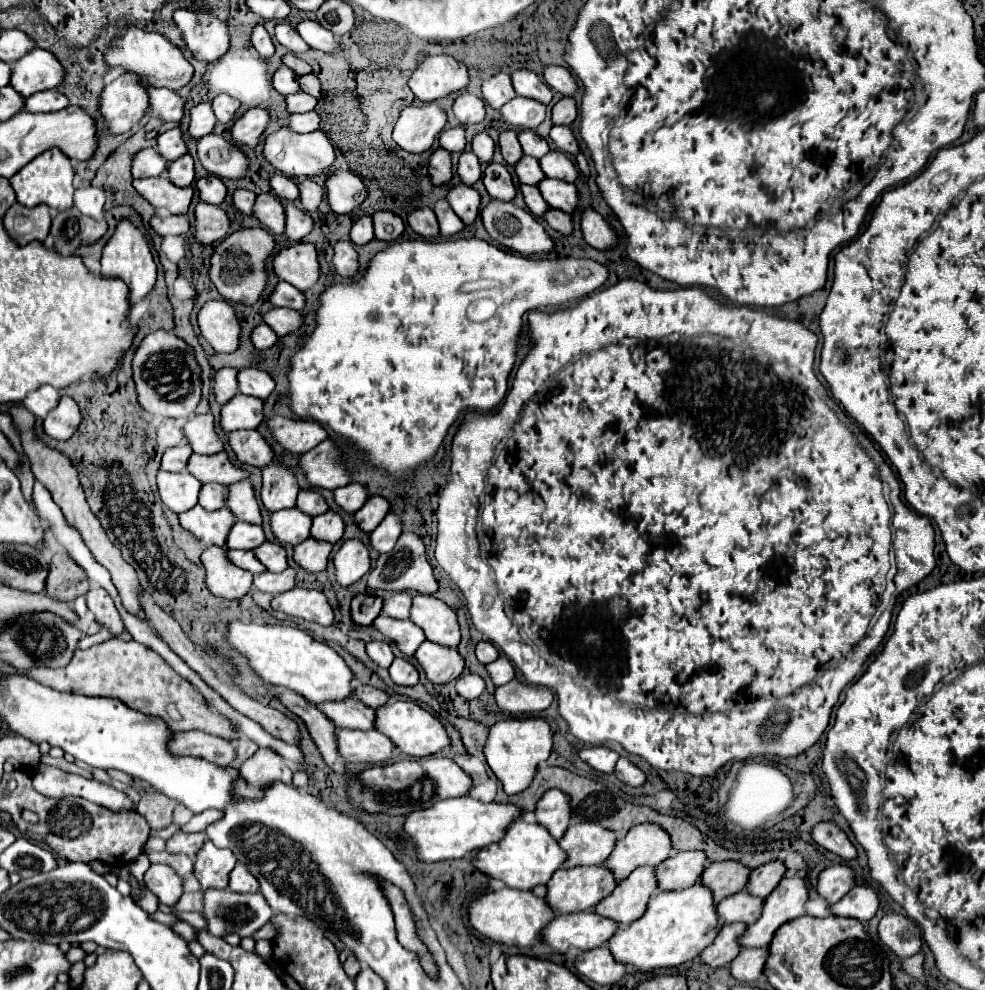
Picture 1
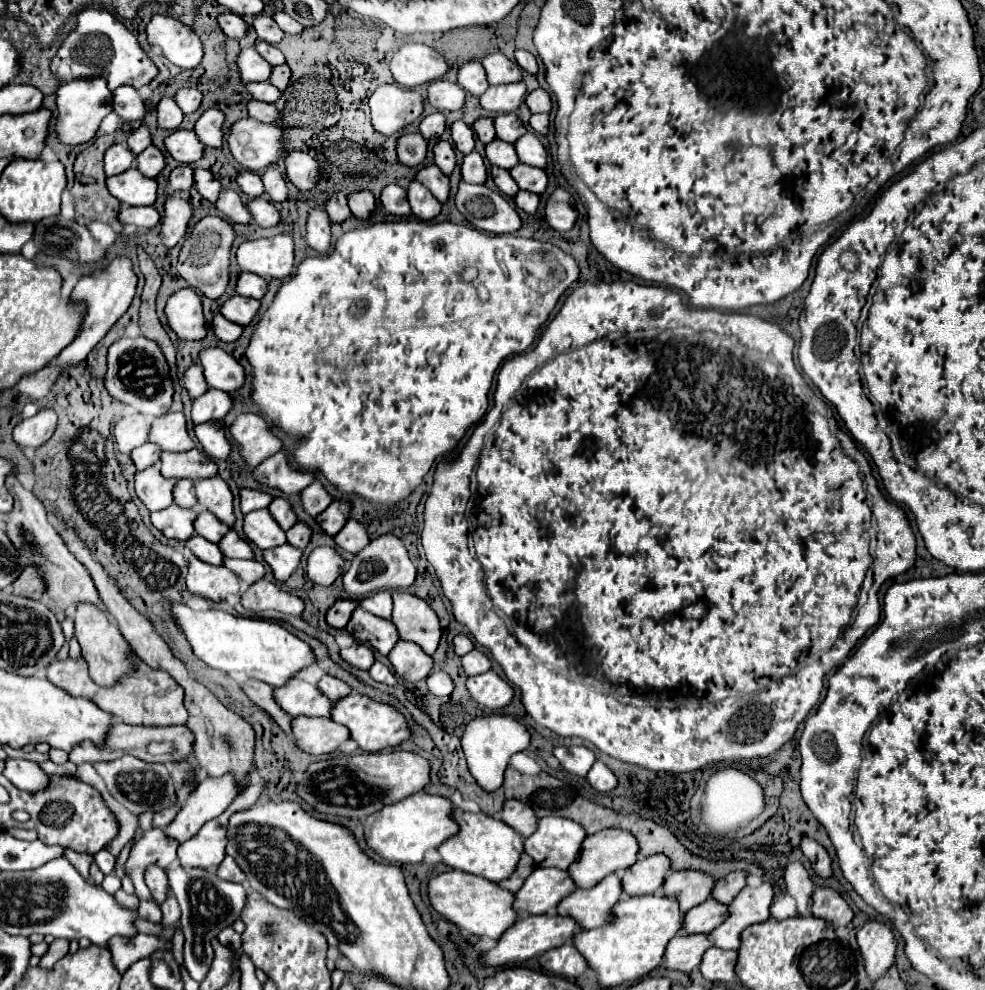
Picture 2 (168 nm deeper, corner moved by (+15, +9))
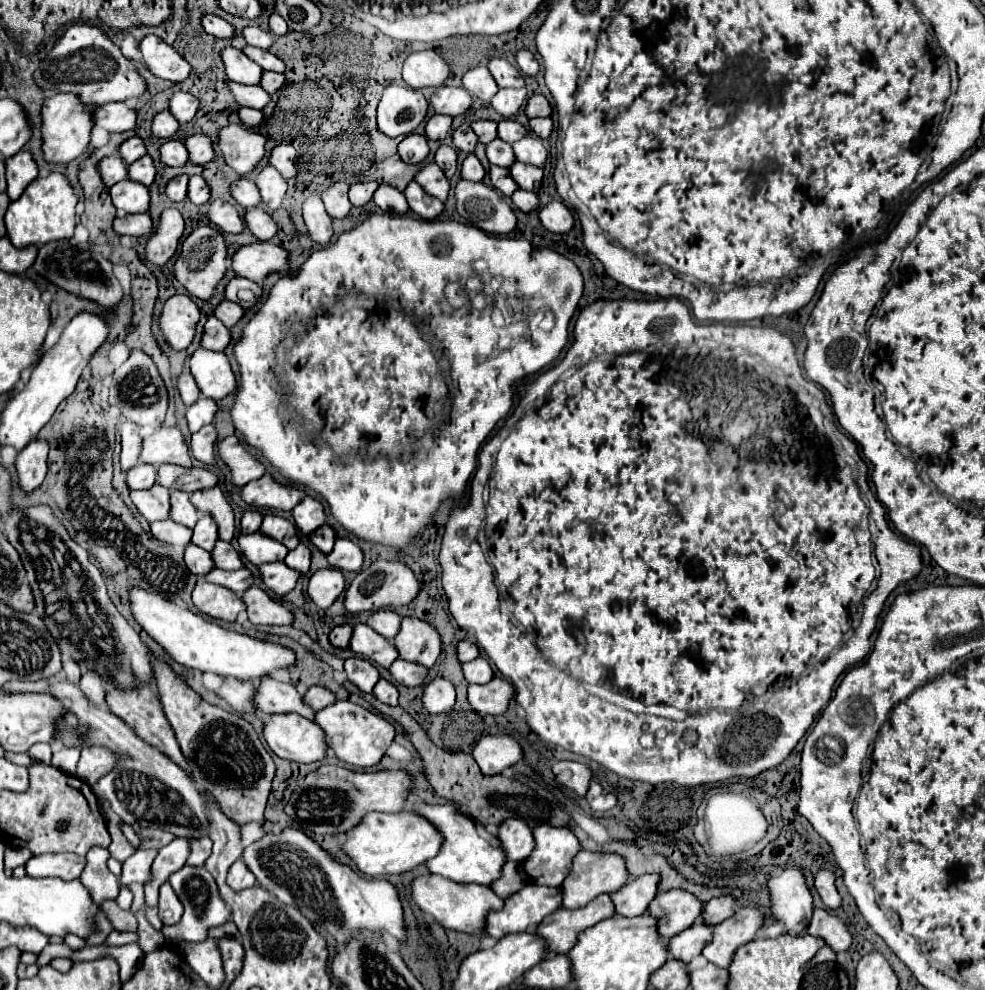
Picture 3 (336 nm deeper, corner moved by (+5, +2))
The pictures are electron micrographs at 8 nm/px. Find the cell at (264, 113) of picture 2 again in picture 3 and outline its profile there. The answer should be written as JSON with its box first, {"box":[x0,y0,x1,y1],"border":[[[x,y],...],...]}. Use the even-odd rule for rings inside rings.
{"box":[240,108,264,128],"border":[[[240,108],[240,120],[242,120],[244,126],[258,128],[258,126],[264,124],[264,112],[254,110],[254,108]]]}

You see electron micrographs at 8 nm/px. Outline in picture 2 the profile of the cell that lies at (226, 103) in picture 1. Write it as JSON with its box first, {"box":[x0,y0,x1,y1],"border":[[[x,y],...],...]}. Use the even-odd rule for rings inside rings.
{"box":[174,89,202,113],"border":[[[178,89],[174,95],[174,101],[184,113],[192,113],[200,107],[202,93],[198,89]]]}

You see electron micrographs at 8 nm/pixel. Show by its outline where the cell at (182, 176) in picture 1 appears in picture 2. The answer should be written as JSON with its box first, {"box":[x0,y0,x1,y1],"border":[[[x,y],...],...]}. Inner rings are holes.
{"box":[136,145,164,179],"border":[[[150,145],[148,149],[144,149],[140,155],[136,155],[136,169],[144,175],[154,179],[162,169],[164,169],[164,155]]]}

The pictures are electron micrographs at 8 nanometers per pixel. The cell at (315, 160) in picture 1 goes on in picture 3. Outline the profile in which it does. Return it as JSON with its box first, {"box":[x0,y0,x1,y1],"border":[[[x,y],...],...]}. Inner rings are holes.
{"box":[218,124,266,176],"border":[[[230,124],[220,130],[218,148],[224,154],[226,164],[244,176],[252,172],[266,156],[266,142],[266,134],[252,132],[240,124]]]}

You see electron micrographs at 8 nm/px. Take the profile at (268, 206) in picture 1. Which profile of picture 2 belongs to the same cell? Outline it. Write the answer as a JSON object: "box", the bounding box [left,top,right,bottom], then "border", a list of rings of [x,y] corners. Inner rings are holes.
{"box":[214,189,252,223],"border":[[[222,189],[214,207],[232,223],[252,223],[252,215],[248,215],[248,207],[242,203],[238,191]]]}

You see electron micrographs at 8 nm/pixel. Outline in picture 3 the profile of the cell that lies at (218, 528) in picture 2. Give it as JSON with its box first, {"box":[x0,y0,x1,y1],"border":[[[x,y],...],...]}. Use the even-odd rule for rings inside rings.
{"box":[192,516,218,550],"border":[[[200,516],[196,528],[194,528],[194,536],[192,536],[192,542],[196,546],[202,546],[204,550],[212,550],[214,544],[218,540],[218,526],[214,526],[212,518],[210,516]]]}

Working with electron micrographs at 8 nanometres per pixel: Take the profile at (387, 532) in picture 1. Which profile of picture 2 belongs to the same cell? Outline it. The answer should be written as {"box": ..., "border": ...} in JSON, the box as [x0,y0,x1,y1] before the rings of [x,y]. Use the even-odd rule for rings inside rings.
{"box":[334,519,370,555],"border":[[[348,519],[348,523],[342,527],[342,531],[338,535],[334,535],[334,543],[336,543],[336,547],[356,555],[370,543],[370,539],[368,539],[368,533],[362,523]]]}

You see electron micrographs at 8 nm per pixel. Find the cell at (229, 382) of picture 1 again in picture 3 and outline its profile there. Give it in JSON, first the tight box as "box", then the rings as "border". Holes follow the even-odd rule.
{"box":[178,370,202,406],"border":[[[188,370],[180,374],[180,378],[178,378],[178,390],[180,390],[180,396],[182,396],[182,400],[184,400],[186,406],[192,406],[194,400],[198,400],[202,396],[202,392],[198,390],[198,384],[194,382],[194,376]]]}

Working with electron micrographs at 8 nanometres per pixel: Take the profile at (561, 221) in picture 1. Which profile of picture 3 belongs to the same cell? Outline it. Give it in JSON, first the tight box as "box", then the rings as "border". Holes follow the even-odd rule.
{"box":[512,190,538,212],"border":[[[516,190],[512,194],[512,202],[514,206],[518,206],[522,212],[532,212],[538,208],[538,196],[534,192],[528,190]]]}

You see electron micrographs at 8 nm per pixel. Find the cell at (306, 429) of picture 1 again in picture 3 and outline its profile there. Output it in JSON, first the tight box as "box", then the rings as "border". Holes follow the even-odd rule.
{"box":[218,436,266,486],"border":[[[228,436],[218,442],[218,456],[230,466],[232,482],[236,486],[246,486],[248,482],[264,476],[266,468],[256,458],[252,448],[244,446],[246,442],[238,440],[236,436]]]}

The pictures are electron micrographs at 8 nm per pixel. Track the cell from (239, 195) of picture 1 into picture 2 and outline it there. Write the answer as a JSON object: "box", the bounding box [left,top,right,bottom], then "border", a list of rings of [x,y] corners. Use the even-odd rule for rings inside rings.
{"box":[194,169,220,203],"border":[[[194,169],[194,187],[196,191],[208,199],[210,203],[216,201],[216,195],[220,193],[220,183],[216,179],[212,179],[212,173],[206,169]]]}

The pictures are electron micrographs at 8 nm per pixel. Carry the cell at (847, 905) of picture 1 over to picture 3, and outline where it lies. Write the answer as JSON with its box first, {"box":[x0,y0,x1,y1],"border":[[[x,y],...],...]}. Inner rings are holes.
{"box":[808,908,852,952],"border":[[[816,908],[814,910],[808,932],[812,936],[824,938],[826,944],[836,952],[848,950],[850,944],[852,944],[852,934],[848,930],[848,924],[840,916],[836,916],[834,912],[830,912],[826,908]]]}

